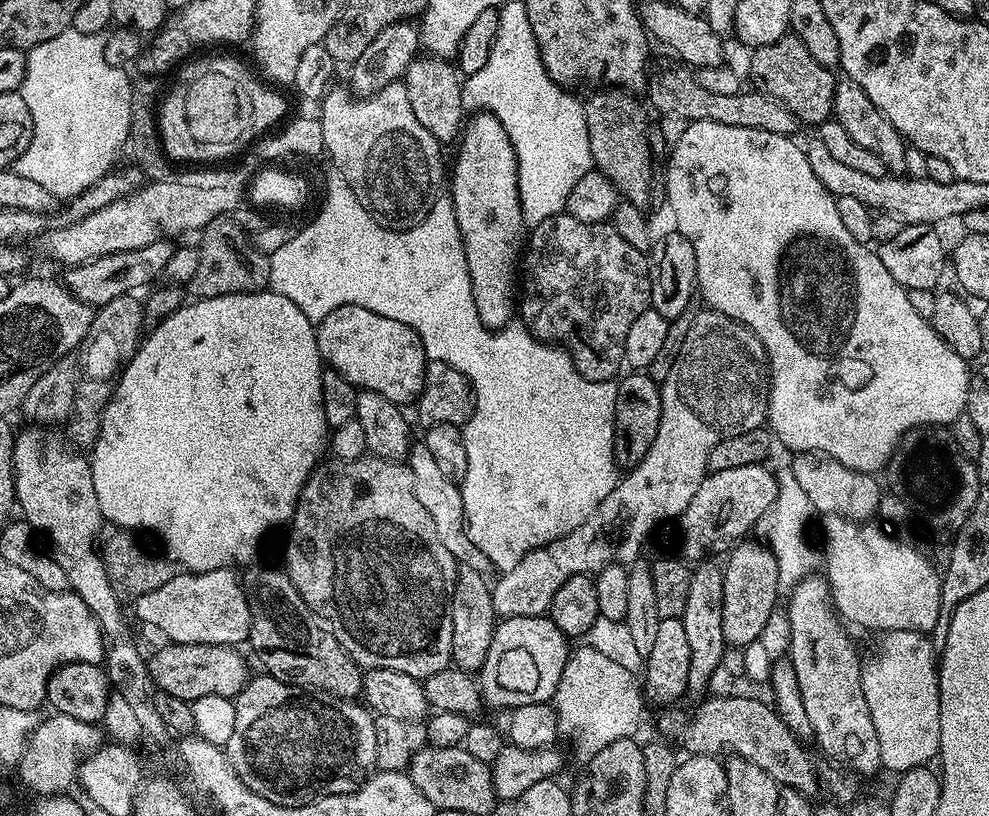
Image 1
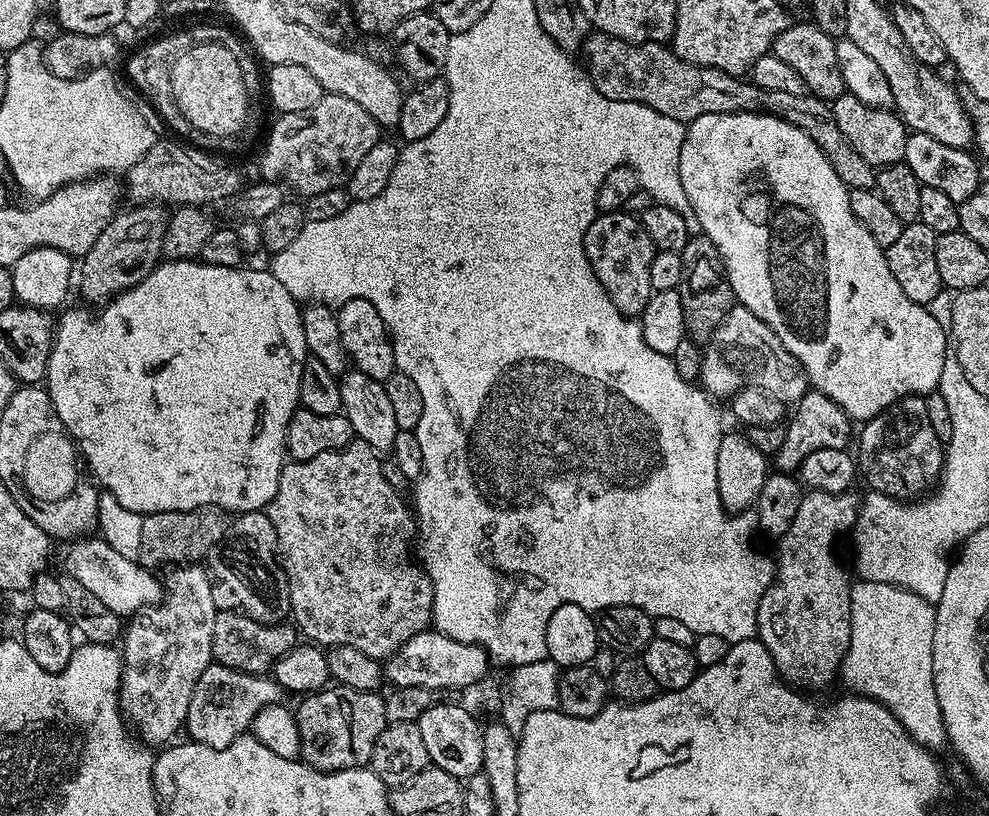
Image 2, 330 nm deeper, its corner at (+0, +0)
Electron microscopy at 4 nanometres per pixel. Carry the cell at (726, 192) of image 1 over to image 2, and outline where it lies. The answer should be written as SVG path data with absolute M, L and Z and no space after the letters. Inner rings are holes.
M767 110L706 114L687 125L680 155L680 177L682 190L686 190L686 198L690 198L695 223L696 220L700 223L699 231L708 236L718 250L735 303L750 310L750 314L758 314L758 318L762 318L762 322L766 322L770 330L778 334L778 342L782 342L782 346L786 346L786 350L790 350L790 354L798 358L808 376L809 385L815 391L826 394L826 398L834 398L834 402L838 402L838 406L842 406L842 410L846 410L846 414L854 422L867 422L906 396L924 396L939 389L942 362L950 347L945 325L943 328L928 313L929 309L925 305L910 302L910 298L906 298L902 286L898 286L894 274L890 274L885 249L880 248L878 242L870 238L870 230L866 230L866 226L862 226L862 222L854 218L854 210L850 210L849 188L844 185L842 178L838 178L834 166L830 166L830 158L826 158L826 154L818 150L818 142L814 142L814 138L810 138L806 130L798 130L798 126Z

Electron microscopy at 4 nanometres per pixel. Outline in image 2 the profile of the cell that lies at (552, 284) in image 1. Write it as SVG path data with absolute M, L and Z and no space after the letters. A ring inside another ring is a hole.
M600 212L596 220L586 230L584 239L586 258L594 274L602 282L606 294L623 316L639 317L646 302L650 302L654 291L650 282L650 262L657 248L650 242L650 234L631 212Z

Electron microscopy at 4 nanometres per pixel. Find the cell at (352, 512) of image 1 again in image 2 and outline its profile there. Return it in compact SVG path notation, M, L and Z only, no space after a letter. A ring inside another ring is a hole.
M355 438L338 450L326 450L326 454L317 454L315 458L309 460L292 460L285 463L284 469L280 471L278 494L274 494L274 498L269 502L266 515L272 523L270 531L278 534L278 563L284 570L284 577L290 590L291 619L305 641L328 648L354 646L354 650L362 650L362 654L370 654L373 660L383 661L393 656L410 638L414 638L414 634L425 631L432 624L434 602L432 580L427 572L417 567L414 560L412 565L412 560L408 557L408 551L411 548L413 551L418 529L409 501L407 504L400 496L403 495L394 486L390 486L386 474L382 474L382 460L378 453L366 442Z

